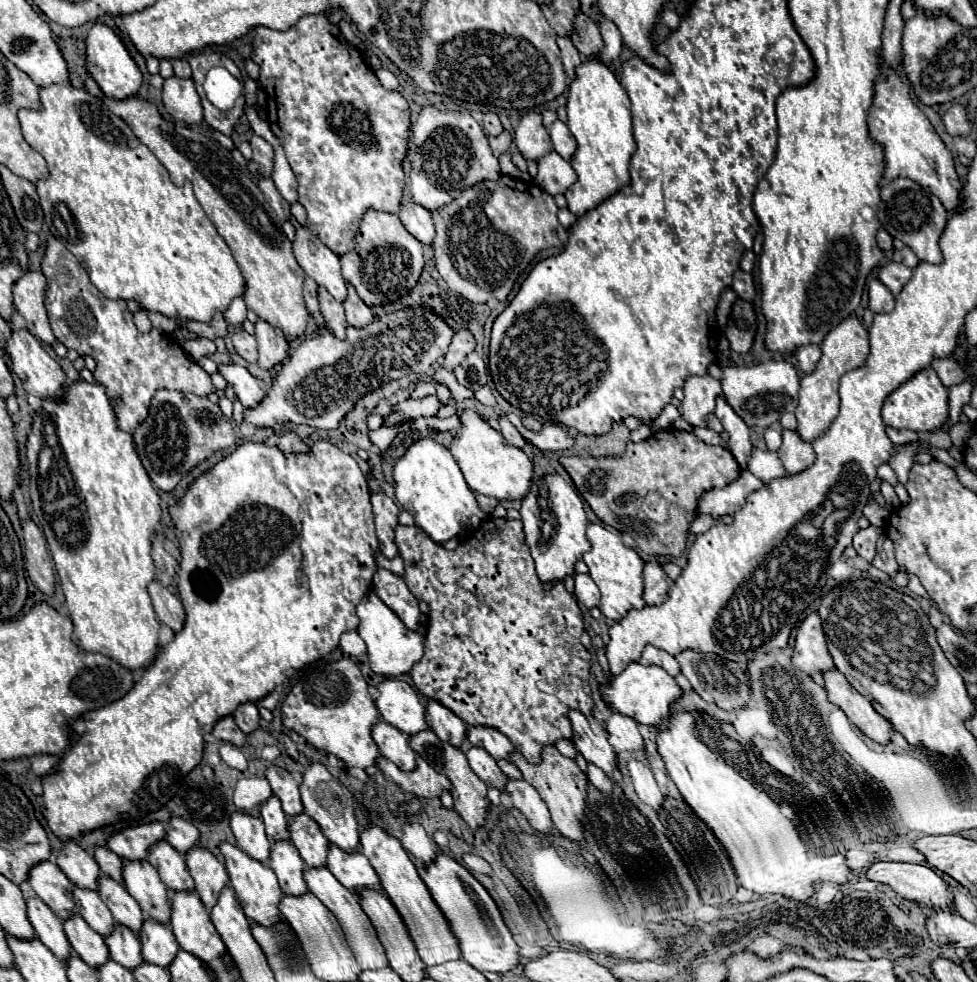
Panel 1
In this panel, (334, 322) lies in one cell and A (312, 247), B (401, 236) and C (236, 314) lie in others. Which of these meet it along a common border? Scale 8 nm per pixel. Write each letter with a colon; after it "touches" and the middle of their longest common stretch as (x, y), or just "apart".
A: touches (331, 294)
B: apart
C: apart

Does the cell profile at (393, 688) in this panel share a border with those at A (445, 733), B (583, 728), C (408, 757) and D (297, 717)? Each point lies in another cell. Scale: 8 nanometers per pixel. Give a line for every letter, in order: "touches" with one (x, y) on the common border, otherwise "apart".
A: touches (425, 715)
B: apart
C: touches (395, 727)
D: touches (377, 710)

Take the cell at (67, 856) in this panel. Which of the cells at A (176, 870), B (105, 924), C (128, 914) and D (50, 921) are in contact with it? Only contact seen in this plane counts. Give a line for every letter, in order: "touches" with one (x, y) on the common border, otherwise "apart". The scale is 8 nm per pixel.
A: apart
B: touches (85, 888)
C: touches (98, 883)
D: apart

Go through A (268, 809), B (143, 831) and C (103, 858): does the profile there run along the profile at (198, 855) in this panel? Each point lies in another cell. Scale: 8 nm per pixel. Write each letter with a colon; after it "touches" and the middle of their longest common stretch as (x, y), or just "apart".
A: apart
B: apart
C: apart

